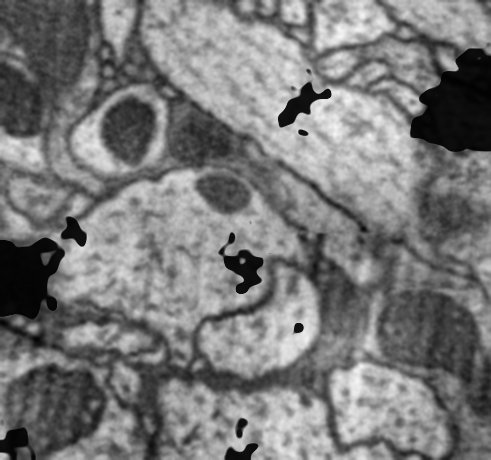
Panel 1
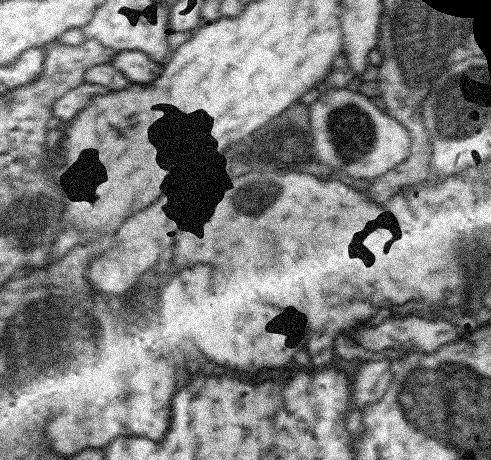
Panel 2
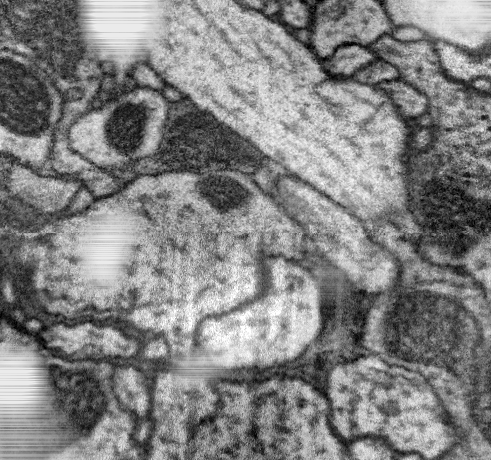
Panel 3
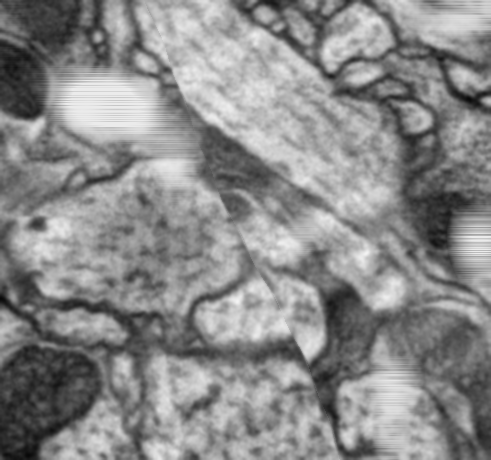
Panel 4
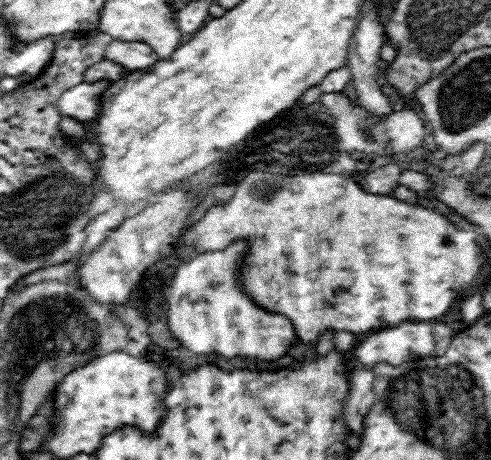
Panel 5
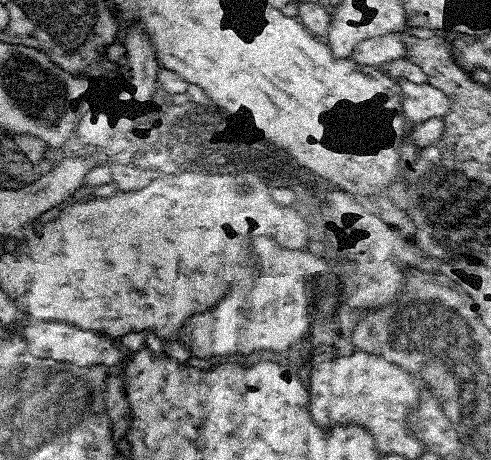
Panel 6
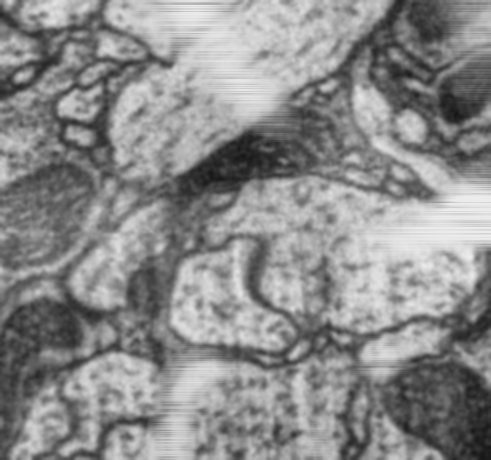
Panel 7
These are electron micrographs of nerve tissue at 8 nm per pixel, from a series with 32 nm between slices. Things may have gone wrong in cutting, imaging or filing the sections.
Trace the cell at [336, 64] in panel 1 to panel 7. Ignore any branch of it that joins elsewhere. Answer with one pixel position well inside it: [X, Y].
[110, 46]

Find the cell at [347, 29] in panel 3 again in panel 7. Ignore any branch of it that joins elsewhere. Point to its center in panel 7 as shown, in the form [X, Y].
[141, 16]

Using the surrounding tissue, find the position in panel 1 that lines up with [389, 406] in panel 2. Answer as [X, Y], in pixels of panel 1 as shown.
[112, 410]

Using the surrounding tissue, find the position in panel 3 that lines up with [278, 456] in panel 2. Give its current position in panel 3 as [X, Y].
[223, 459]

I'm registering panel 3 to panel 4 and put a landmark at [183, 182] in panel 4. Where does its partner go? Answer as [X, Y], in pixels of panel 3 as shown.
[189, 199]

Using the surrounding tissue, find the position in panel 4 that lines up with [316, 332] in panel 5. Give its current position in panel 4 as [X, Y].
[168, 315]

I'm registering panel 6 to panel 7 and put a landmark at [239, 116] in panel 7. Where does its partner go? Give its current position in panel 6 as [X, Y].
[265, 115]

